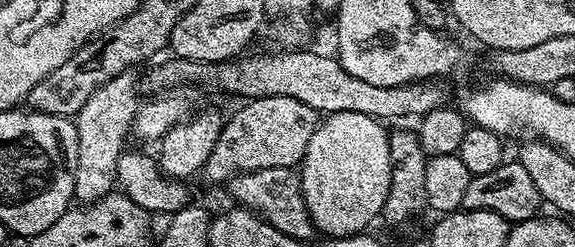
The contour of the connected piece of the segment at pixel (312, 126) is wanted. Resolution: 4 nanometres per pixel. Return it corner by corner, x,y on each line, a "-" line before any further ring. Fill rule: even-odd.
255,96
247,99
243,104
246,105
236,109
223,123
220,138
216,138
216,147
212,150
212,154
208,154
208,162
204,162
200,176
210,184
225,185
231,178
239,176
242,172
273,168
297,169
308,150
308,142
312,142
312,134
316,134
320,123
320,114
317,110
312,106
304,106
304,102
296,102
296,98

